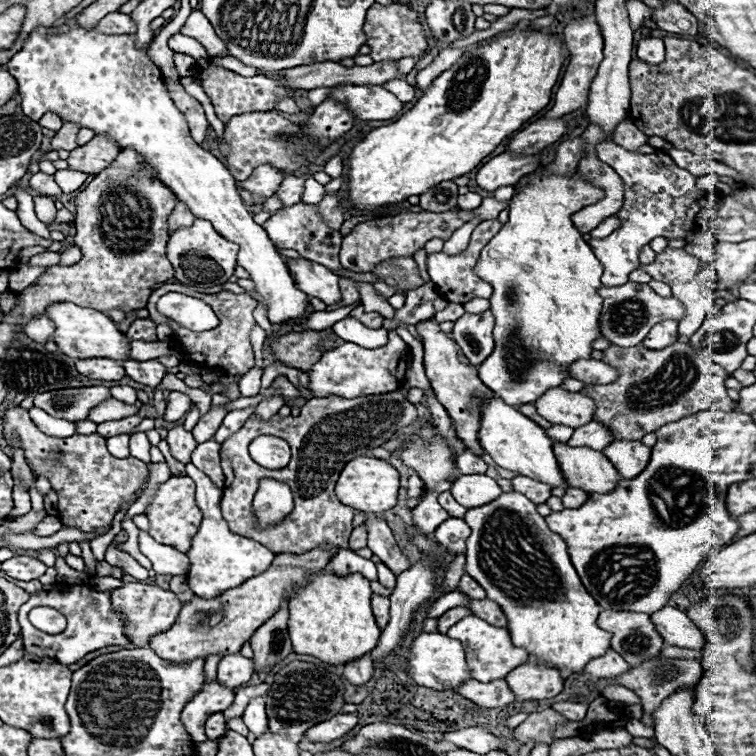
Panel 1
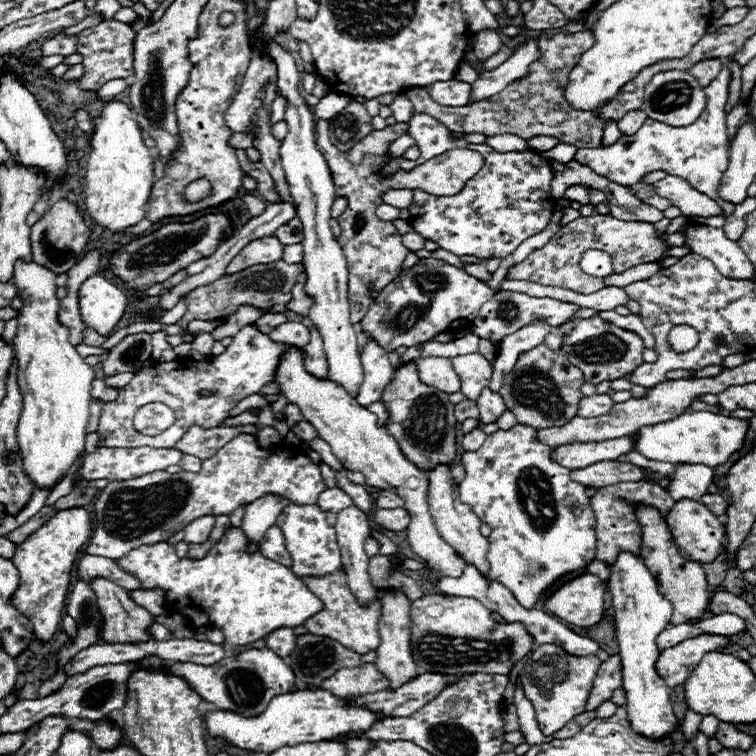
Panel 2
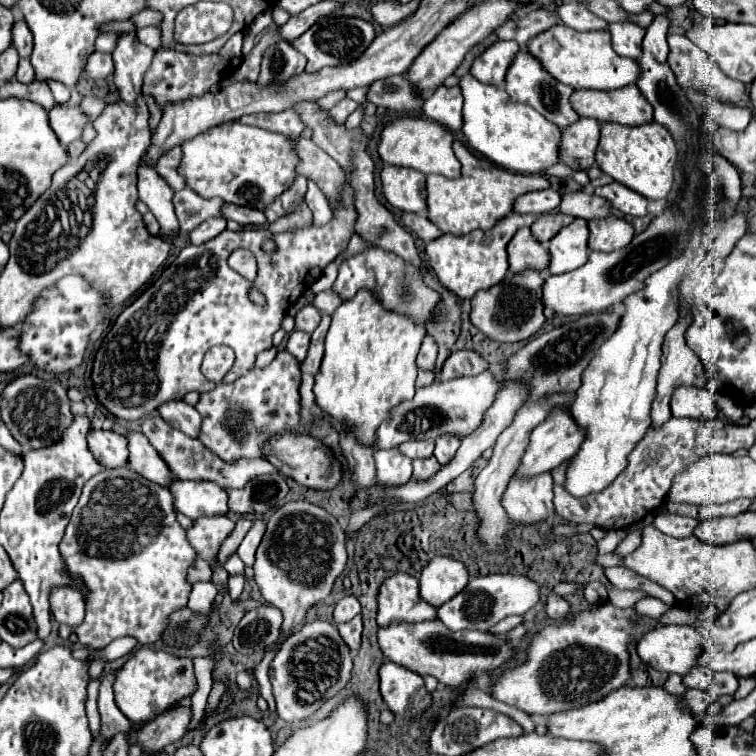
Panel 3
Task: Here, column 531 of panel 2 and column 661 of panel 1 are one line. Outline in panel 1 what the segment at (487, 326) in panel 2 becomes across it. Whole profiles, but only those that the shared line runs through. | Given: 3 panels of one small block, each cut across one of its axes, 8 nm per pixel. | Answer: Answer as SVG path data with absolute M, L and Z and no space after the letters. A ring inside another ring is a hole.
M626 282L622 286L602 286L600 296L604 298L602 308L602 336L608 338L612 344L622 344L622 348L632 348L642 344L650 328L664 320L680 322L686 316L686 308L674 296L664 298L658 296L648 284Z

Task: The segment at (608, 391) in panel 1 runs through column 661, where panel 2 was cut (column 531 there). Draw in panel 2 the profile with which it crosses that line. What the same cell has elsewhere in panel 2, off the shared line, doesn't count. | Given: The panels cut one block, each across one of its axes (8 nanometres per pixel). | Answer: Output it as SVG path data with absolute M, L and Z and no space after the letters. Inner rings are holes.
M540 344L538 348L532 348L524 352L524 356L520 356L516 368L504 378L504 388L500 390L500 396L520 424L532 426L536 430L554 428L566 424L578 414L578 404L582 400L580 388L584 382L586 380L582 372L572 366L564 354Z

